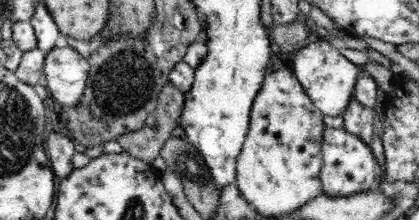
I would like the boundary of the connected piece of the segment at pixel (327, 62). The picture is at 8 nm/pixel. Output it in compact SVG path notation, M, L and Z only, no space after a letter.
M330 38L309 42L294 53L291 62L293 63L292 71L318 110L323 115L342 115L349 99L352 99L357 75L361 70L339 52L338 44Z

